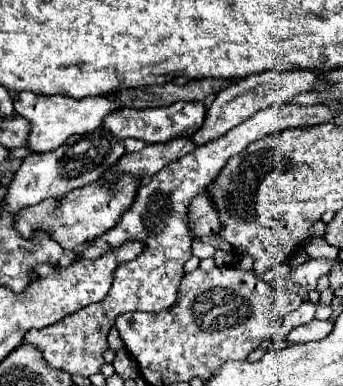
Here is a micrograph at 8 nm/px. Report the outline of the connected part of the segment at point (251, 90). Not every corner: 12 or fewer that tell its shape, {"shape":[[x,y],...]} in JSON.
{"shape":[[264,71],[218,93],[194,143],[312,91],[318,71]]}

